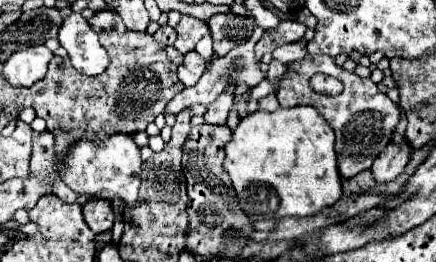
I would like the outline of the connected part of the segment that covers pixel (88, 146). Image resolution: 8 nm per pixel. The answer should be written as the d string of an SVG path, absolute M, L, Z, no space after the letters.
M115 134L105 142L81 140L69 148L65 164L61 166L61 180L75 192L85 192L85 194L109 192L107 196L117 196L125 204L133 204L137 200L141 182L139 146L133 142L129 134Z

